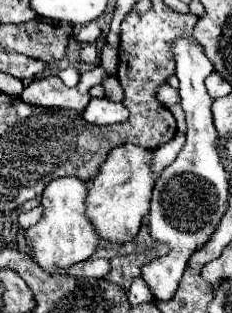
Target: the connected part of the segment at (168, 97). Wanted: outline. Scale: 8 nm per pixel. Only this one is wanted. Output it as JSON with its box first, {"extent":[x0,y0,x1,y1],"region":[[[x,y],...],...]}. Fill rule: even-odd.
{"extent":[157,83,179,107],"region":[[[163,83],[163,85],[157,89],[157,99],[159,99],[165,107],[171,107],[173,103],[179,101],[179,91],[173,89],[169,83]]]}

